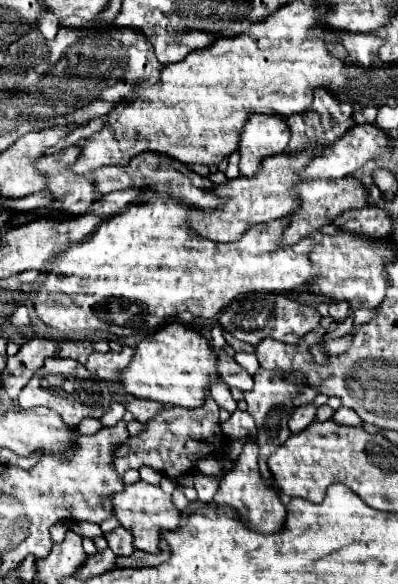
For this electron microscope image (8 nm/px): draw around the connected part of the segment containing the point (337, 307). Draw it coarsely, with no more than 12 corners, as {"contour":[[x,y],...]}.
{"contour":[[329,303],[329,315],[343,321],[351,315],[349,305]]}

